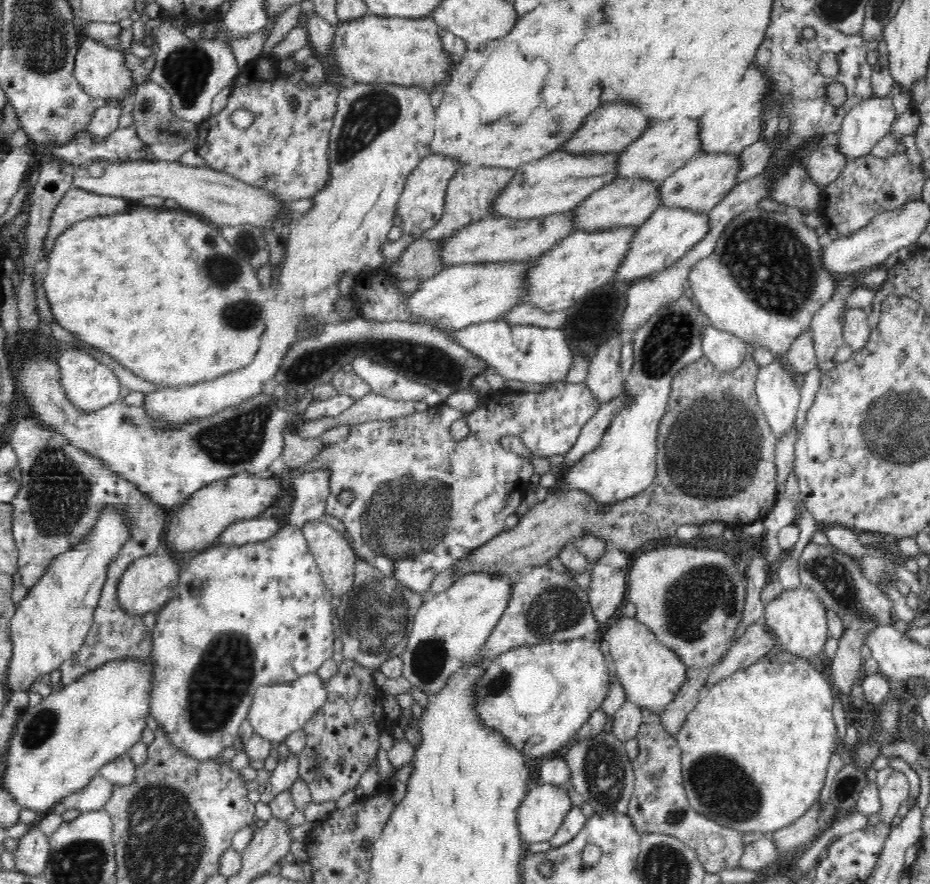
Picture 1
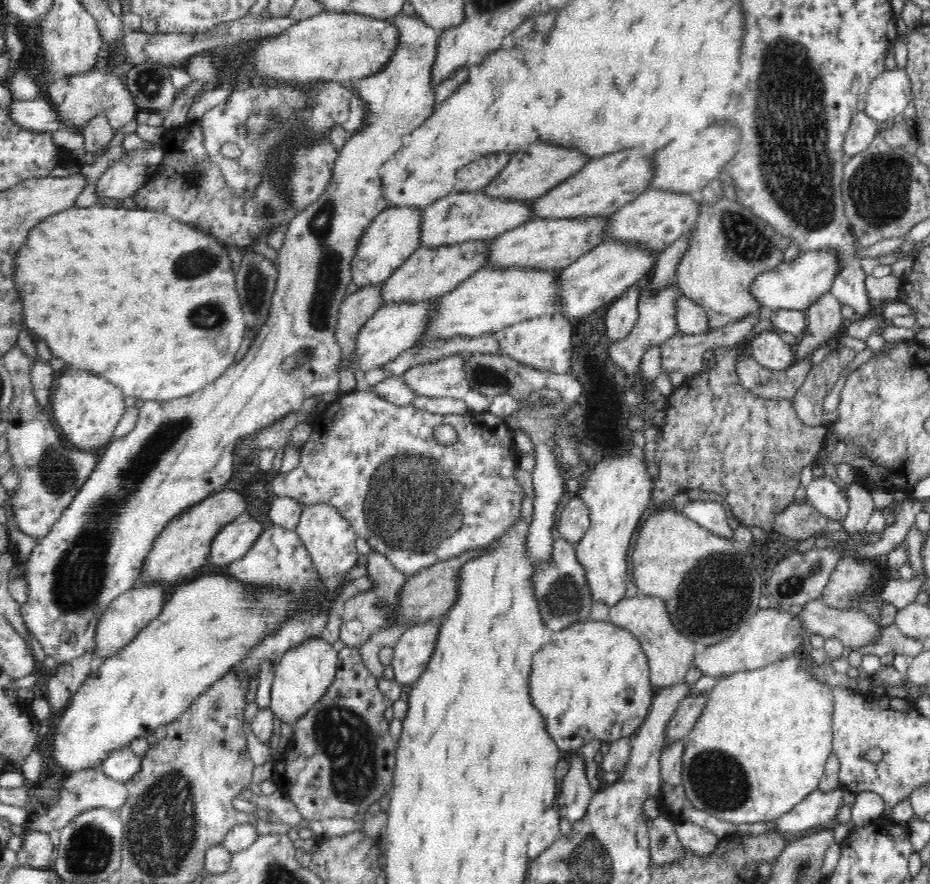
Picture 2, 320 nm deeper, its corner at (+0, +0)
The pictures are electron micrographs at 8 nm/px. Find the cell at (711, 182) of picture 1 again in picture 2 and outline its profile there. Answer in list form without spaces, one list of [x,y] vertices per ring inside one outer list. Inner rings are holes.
[[[648,189],[610,216],[610,224],[608,224],[603,241],[610,239],[642,241],[646,247],[655,249],[660,254],[672,242],[676,242],[682,234],[693,228],[695,220],[699,217],[699,204],[700,200],[697,195]]]

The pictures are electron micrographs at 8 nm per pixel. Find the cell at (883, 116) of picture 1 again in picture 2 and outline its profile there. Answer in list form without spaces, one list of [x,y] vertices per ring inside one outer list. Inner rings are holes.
[[[896,67],[884,71],[869,86],[865,116],[872,118],[881,128],[889,126],[901,119],[912,96],[910,77],[906,70]]]

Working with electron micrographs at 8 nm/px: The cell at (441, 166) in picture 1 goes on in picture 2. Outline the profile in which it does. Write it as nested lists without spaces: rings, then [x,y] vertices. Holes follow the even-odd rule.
[[[398,203],[397,206],[384,209],[375,220],[364,230],[358,244],[358,253],[352,265],[352,282],[359,289],[370,284],[384,282],[396,269],[404,264],[419,248],[422,240],[421,222],[423,209],[408,203]]]

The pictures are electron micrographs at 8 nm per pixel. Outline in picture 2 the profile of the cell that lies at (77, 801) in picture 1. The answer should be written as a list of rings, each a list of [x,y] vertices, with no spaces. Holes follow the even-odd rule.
[[[100,767],[72,773],[66,780],[62,780],[58,792],[58,800],[52,806],[48,806],[46,814],[40,814],[36,818],[29,820],[25,824],[25,832],[39,830],[40,832],[49,833],[54,829],[60,830],[77,814],[90,809],[112,809],[113,811],[118,811],[120,807],[124,806],[127,796],[128,791],[125,788],[125,783],[106,776]]]

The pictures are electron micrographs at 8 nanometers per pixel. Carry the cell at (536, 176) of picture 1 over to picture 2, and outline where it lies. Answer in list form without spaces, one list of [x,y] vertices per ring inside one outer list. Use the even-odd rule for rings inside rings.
[[[452,192],[423,209],[421,246],[438,247],[444,244],[468,242],[469,239],[494,239],[510,229],[532,220],[532,200],[512,200],[488,196],[482,192]]]

